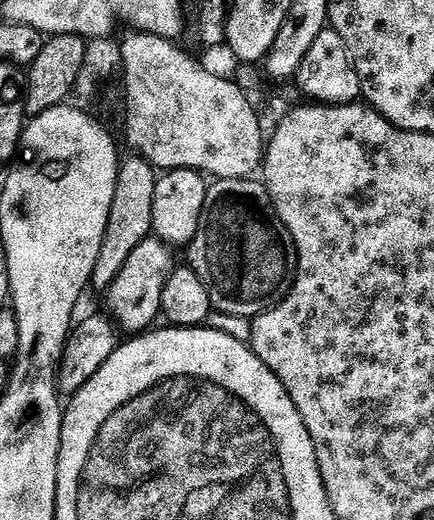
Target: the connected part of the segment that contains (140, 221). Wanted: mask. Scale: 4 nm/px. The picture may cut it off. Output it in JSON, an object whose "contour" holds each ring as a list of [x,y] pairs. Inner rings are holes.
{"contour":[[[125,157],[120,163],[108,232],[102,242],[102,252],[98,254],[98,264],[92,273],[91,285],[97,286],[100,292],[107,291],[118,272],[122,272],[122,264],[130,260],[134,248],[138,248],[138,244],[142,244],[142,240],[146,240],[152,234],[157,177],[156,167],[145,158]]]}

